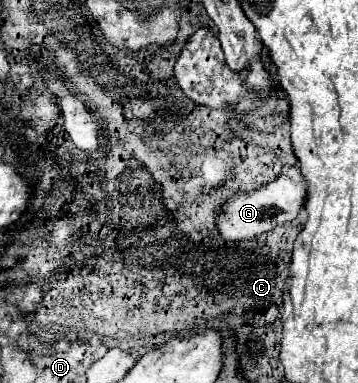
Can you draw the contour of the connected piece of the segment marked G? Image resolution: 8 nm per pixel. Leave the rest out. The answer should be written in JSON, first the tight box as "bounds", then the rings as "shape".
{"bounds":[219,175,307,241],"shape":[[[281,175],[279,179],[261,187],[259,191],[233,195],[229,199],[229,203],[223,207],[223,213],[219,215],[219,231],[229,241],[255,239],[257,235],[273,229],[275,225],[295,219],[301,213],[301,209],[305,207],[305,197],[307,197],[305,181],[291,181],[289,177]]]}

